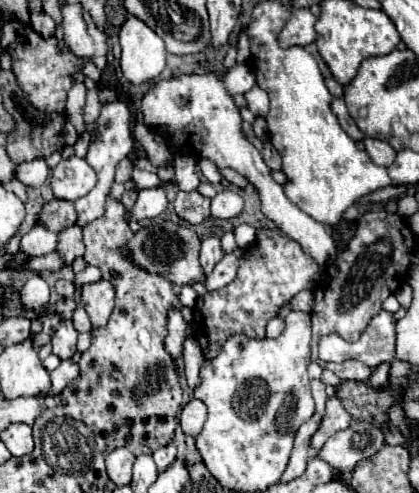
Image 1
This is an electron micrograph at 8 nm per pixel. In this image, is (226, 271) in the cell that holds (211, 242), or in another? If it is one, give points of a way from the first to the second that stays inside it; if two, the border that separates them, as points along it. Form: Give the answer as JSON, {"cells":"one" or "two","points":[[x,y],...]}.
{"cells":"two","points":[[206,276],[212,273],[214,267],[222,260],[222,257],[225,254]]}

